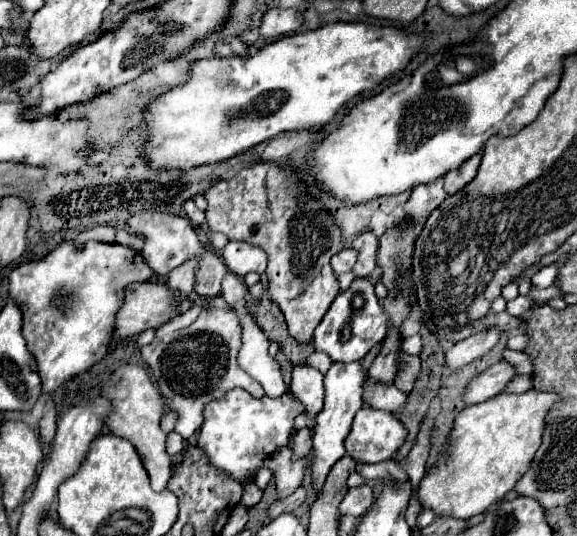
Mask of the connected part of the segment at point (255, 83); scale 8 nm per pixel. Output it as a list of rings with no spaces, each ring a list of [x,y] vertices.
[[[337,22],[337,24],[327,24],[323,28],[317,30],[309,30],[309,32],[301,32],[301,34],[293,34],[293,36],[285,36],[281,40],[275,40],[271,44],[267,44],[265,48],[261,48],[255,56],[235,56],[235,58],[219,58],[219,56],[211,56],[211,58],[203,58],[203,60],[195,60],[191,64],[191,72],[187,82],[171,88],[169,92],[153,98],[147,102],[145,106],[145,118],[143,118],[143,130],[147,132],[147,144],[143,148],[145,160],[149,164],[149,168],[153,170],[189,170],[189,168],[197,168],[197,166],[205,166],[205,164],[219,164],[223,160],[229,160],[237,154],[243,154],[247,150],[251,150],[253,146],[257,146],[263,140],[269,140],[281,132],[289,132],[289,130],[309,130],[309,128],[321,128],[323,124],[331,122],[333,116],[337,114],[337,110],[341,110],[353,96],[367,92],[371,88],[375,88],[383,78],[393,76],[397,72],[401,72],[411,56],[423,48],[423,42],[427,38],[423,36],[409,36],[401,30],[395,28],[377,28],[377,26],[369,26],[369,24],[349,24],[349,22]]]

